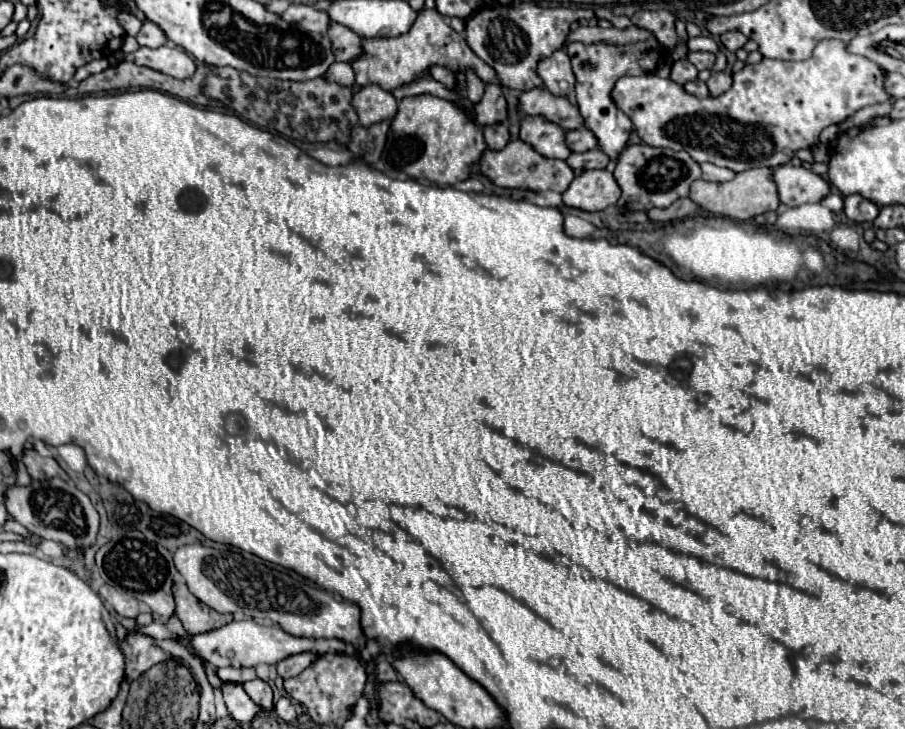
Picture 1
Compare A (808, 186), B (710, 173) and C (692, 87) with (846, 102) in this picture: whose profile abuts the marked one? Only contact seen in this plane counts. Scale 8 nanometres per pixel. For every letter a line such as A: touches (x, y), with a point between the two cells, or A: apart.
A: touches (781, 165)
B: touches (719, 166)
C: touches (692, 93)

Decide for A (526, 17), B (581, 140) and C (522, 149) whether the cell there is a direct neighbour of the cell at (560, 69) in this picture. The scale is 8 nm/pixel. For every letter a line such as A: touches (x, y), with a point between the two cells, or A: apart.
A: touches (540, 62)
B: apart
C: apart

